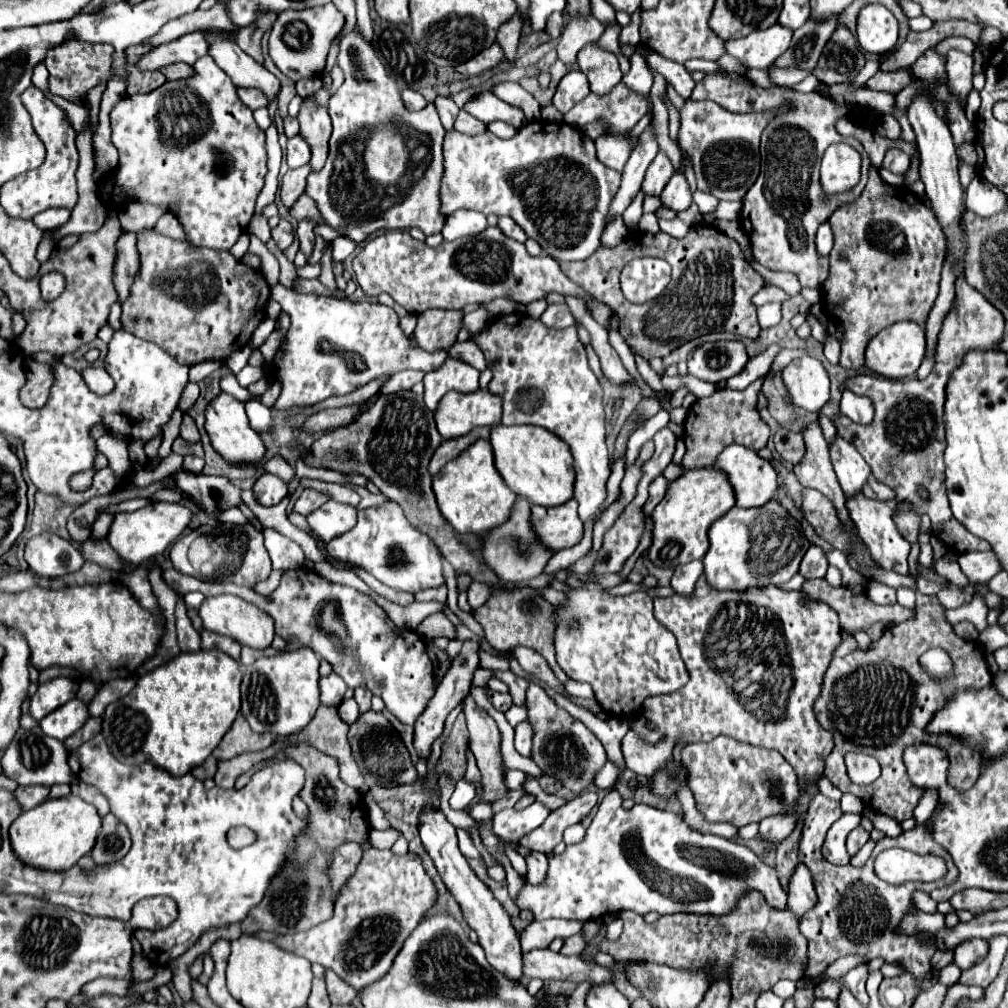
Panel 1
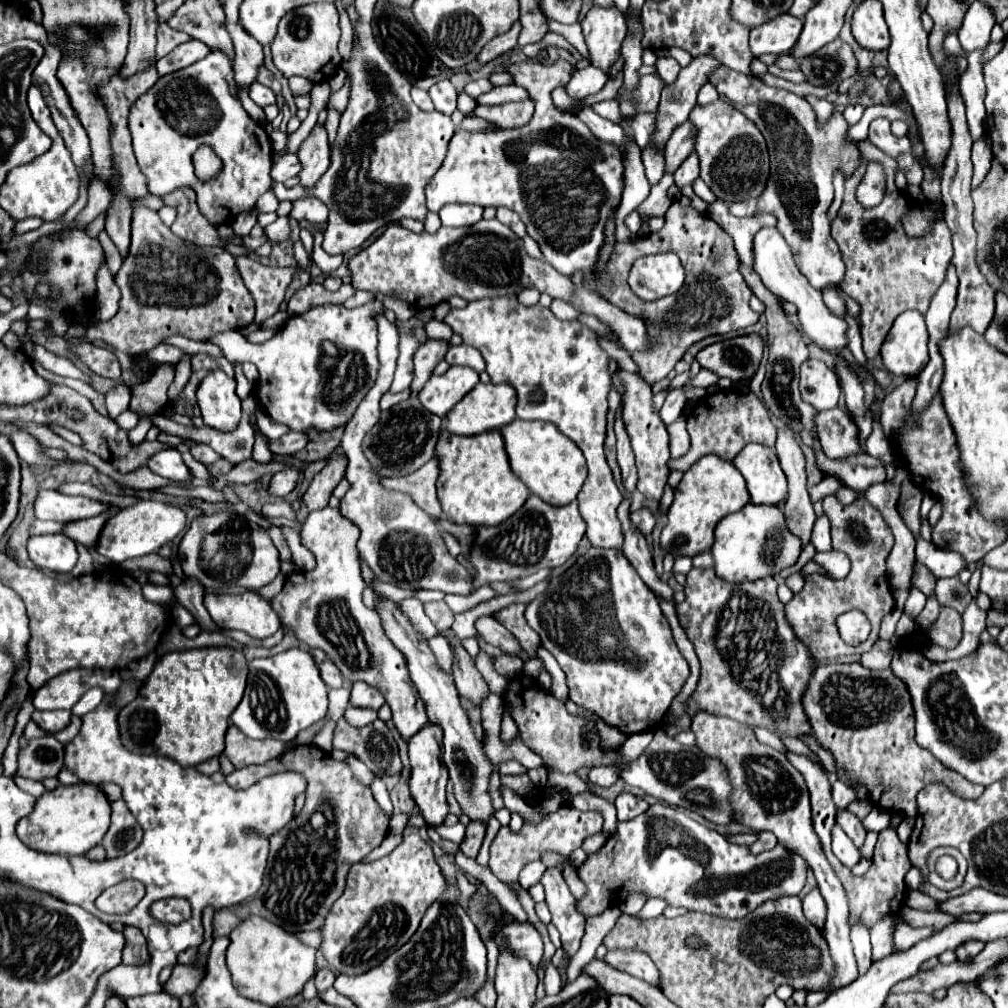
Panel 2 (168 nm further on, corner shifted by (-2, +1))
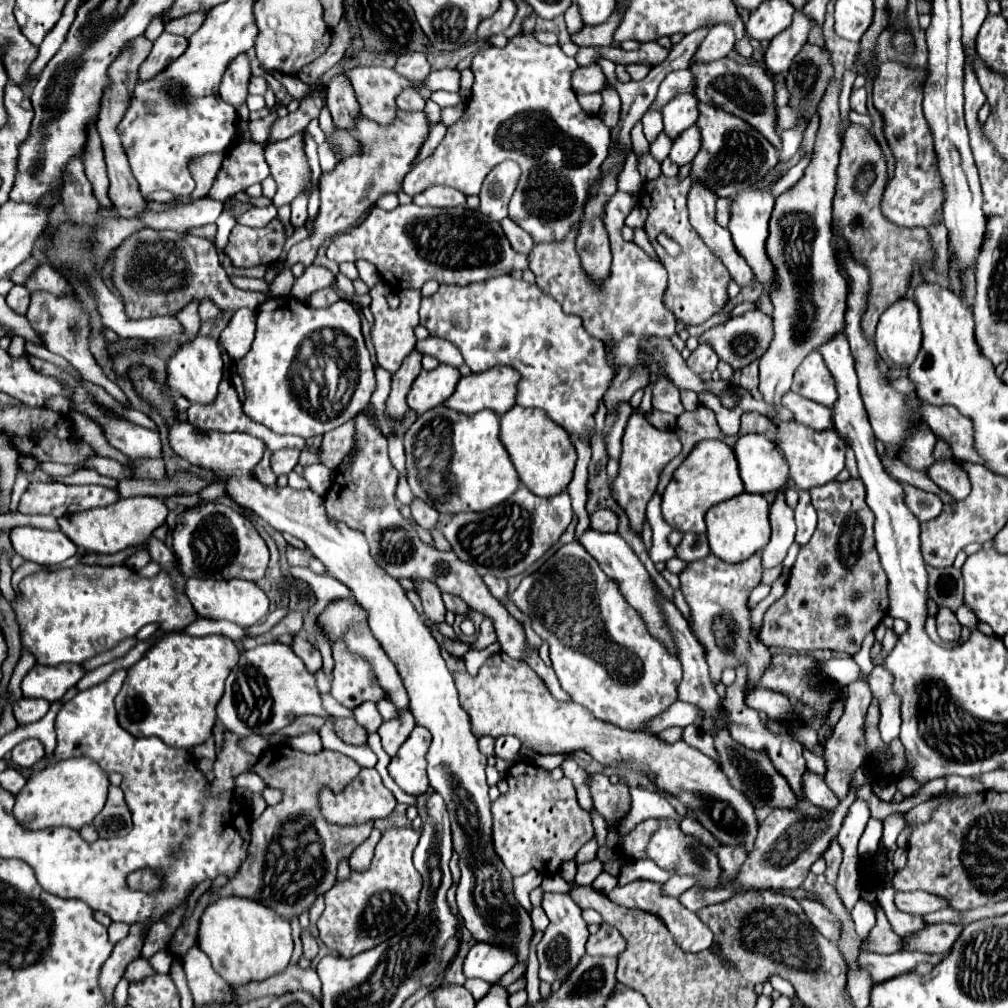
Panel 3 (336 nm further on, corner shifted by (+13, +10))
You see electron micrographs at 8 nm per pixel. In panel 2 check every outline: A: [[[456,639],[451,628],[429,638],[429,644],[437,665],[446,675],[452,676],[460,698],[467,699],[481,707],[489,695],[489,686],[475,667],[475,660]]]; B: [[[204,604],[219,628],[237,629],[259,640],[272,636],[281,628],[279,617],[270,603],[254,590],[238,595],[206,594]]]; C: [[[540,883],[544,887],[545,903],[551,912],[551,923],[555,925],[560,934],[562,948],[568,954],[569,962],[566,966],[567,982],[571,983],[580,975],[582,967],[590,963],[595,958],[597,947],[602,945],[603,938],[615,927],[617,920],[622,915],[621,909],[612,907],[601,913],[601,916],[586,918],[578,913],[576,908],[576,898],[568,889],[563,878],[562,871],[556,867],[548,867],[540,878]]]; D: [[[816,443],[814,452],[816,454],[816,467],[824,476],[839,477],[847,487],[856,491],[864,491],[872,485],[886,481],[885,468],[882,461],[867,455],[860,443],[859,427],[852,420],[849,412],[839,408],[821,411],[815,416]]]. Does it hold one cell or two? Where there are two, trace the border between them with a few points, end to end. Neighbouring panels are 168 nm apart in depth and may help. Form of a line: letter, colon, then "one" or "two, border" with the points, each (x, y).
A: two, border (440, 634), (448, 640), (454, 651), (452, 676)
B: one
C: two, border (586, 918), (579, 946), (569, 958)
D: two, border (817, 444), (829, 458), (836, 460), (863, 452)

